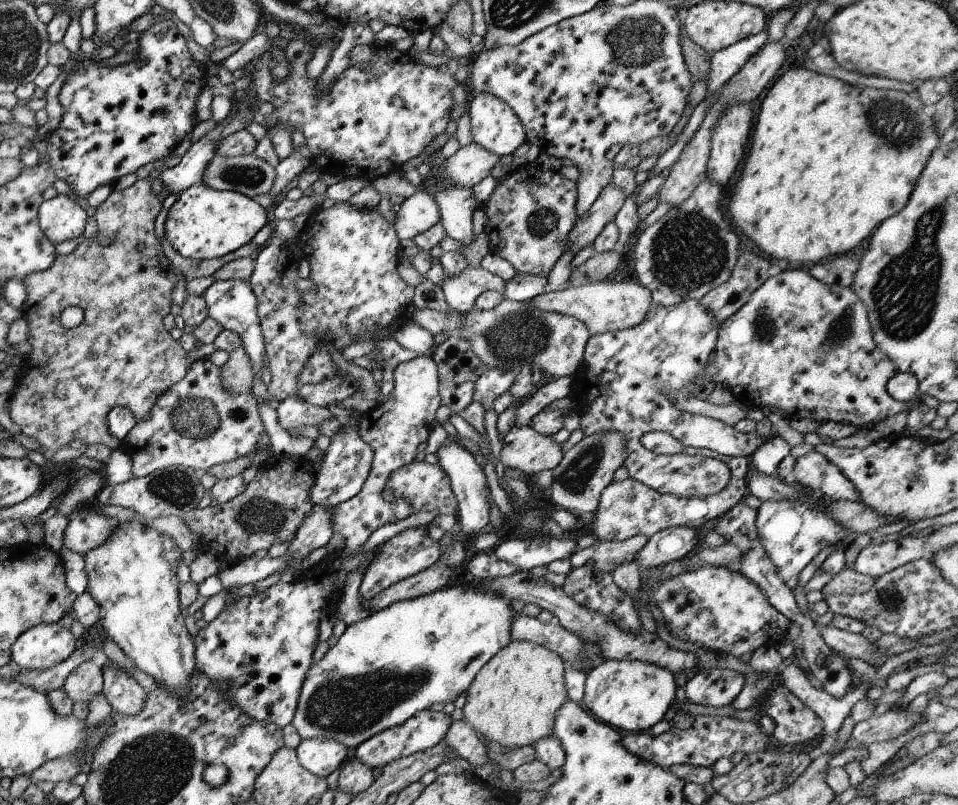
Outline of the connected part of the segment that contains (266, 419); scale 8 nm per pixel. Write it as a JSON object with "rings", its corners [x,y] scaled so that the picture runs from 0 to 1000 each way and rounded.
{"rings":[[[269,497],[268,504],[271,520],[276,529],[276,537],[281,542],[281,555],[284,561],[288,565],[295,563],[306,569],[319,569],[326,547],[314,544],[313,548],[310,548],[302,537],[296,535],[291,529],[288,520],[288,507],[281,504],[279,499],[270,499]]]}

